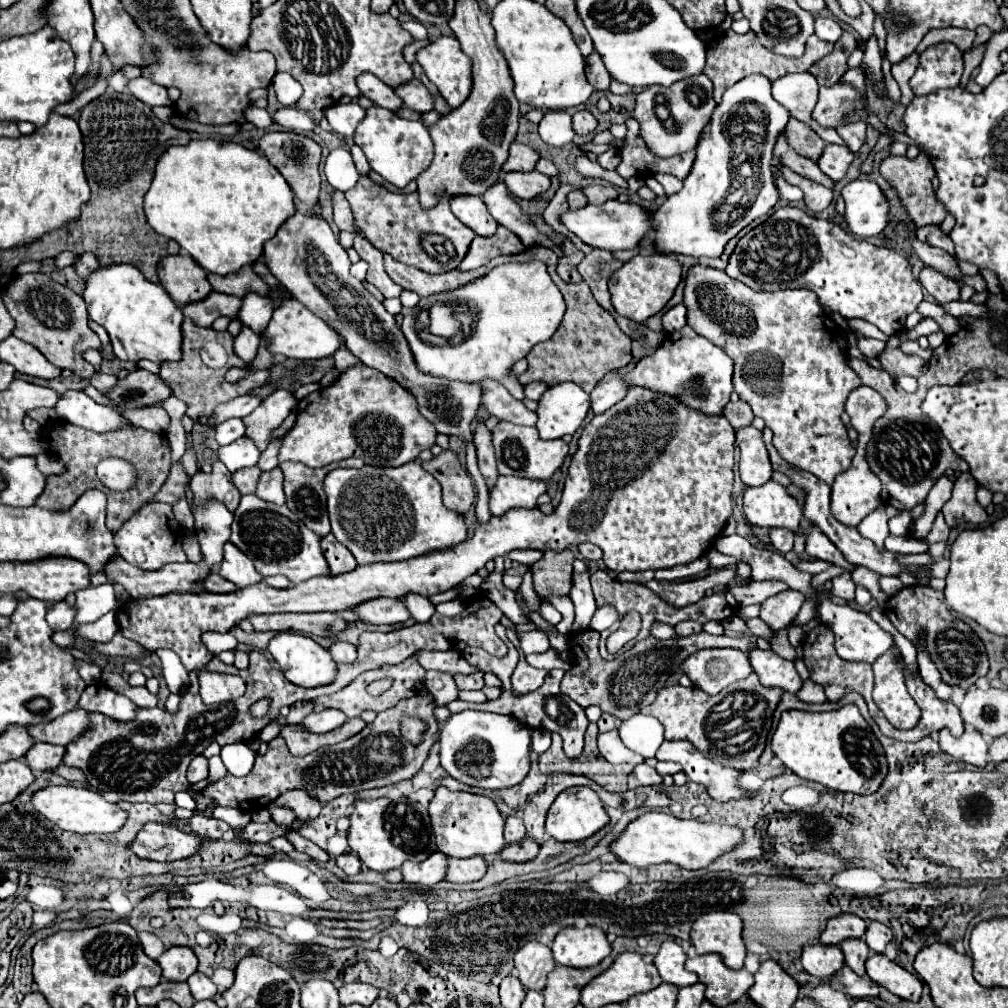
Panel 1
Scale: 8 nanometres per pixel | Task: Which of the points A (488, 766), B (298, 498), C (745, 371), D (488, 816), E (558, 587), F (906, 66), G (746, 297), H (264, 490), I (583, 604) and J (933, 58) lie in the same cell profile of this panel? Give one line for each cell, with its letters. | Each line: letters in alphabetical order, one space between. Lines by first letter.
A
B
C G
D
E
F
H
I
J

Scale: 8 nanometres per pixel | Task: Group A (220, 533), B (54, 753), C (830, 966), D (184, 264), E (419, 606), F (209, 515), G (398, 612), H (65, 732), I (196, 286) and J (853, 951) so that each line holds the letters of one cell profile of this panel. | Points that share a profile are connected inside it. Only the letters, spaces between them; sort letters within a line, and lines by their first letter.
A F
B
C
D I
E
G
H
J

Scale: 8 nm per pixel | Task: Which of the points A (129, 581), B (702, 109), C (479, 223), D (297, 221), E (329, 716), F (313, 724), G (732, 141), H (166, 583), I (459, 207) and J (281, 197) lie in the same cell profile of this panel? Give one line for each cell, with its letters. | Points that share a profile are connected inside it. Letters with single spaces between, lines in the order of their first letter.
A H
B
C I
D
E F
G
J

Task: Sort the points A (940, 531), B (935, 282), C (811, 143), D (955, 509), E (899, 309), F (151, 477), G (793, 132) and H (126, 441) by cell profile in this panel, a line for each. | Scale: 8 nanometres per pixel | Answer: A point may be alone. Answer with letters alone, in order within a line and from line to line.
A
B
C G
D
E
F H

